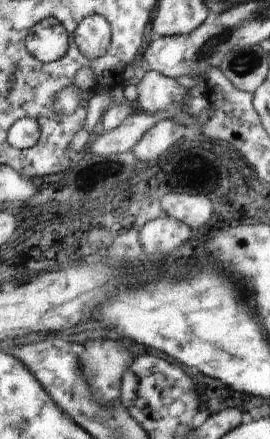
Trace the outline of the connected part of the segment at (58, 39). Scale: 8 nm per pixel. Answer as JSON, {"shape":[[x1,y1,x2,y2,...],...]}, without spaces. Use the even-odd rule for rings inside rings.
{"shape":[[49,17,30,30,27,40,31,52,40,61,52,63,67,56,73,38,58,18]]}

